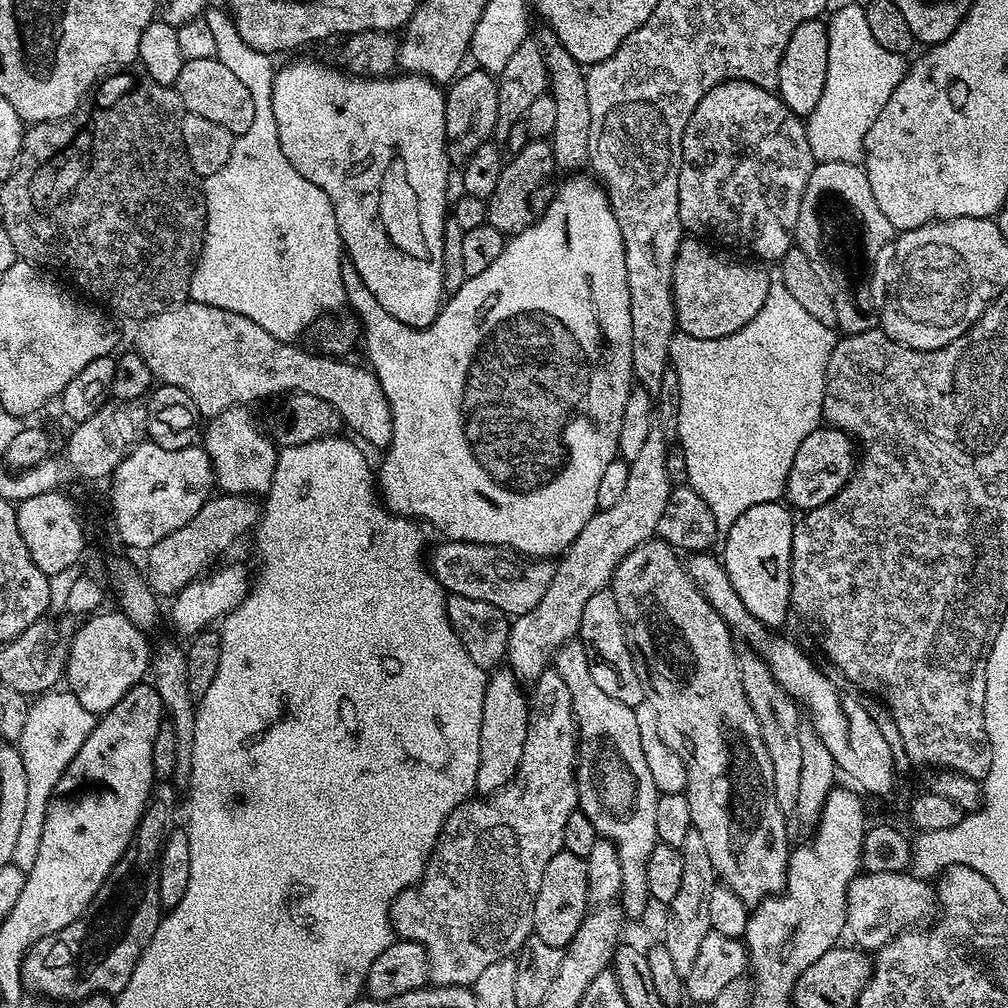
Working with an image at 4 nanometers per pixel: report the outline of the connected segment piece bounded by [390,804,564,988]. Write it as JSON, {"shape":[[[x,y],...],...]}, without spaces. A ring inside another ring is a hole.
{"shape":[[[548,804],[548,808],[544,808],[544,812],[540,812],[540,808],[536,808],[536,816],[532,816],[532,824],[536,824],[536,832],[476,832],[476,816],[464,816],[464,812],[459,812],[457,808],[454,809],[446,818],[444,830],[436,839],[432,856],[429,858],[427,866],[424,867],[424,873],[420,875],[418,883],[413,884],[410,888],[402,889],[392,900],[390,919],[393,933],[401,940],[413,940],[423,944],[428,955],[428,978],[433,985],[442,988],[467,988],[475,985],[476,979],[490,966],[494,966],[494,962],[502,962],[515,957],[524,947],[528,937],[533,935],[534,902],[538,894],[538,886],[542,886],[542,874],[546,870],[546,862],[550,862],[550,858],[561,852],[564,846],[564,831],[560,828],[560,820],[556,820],[556,816],[552,816],[552,804]]]}

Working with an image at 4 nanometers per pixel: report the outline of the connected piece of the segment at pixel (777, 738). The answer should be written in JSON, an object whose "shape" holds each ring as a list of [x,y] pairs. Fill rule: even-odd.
{"shape":[[[744,650],[744,653],[739,653],[738,663],[746,698],[758,718],[762,742],[766,742],[766,754],[770,754],[770,762],[774,767],[775,801],[778,802],[781,815],[793,815],[798,802],[799,779],[802,775],[801,709],[791,696],[784,693],[782,686],[778,686],[774,674],[761,656],[751,650]]]}

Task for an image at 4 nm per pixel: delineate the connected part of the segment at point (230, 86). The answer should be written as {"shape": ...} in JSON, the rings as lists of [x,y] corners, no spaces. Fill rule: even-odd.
{"shape":[[[214,56],[196,57],[189,57],[184,62],[174,85],[185,111],[198,114],[199,117],[207,118],[220,126],[226,126],[235,137],[241,136],[250,130],[251,123],[254,122],[253,95],[221,60],[217,60]]]}

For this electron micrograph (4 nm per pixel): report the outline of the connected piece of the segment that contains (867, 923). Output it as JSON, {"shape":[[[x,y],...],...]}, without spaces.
{"shape":[[[864,870],[848,883],[846,932],[849,937],[852,935],[851,943],[856,948],[879,950],[883,944],[888,944],[901,932],[931,921],[937,908],[935,887],[929,881],[912,875],[911,871],[870,873]]]}

